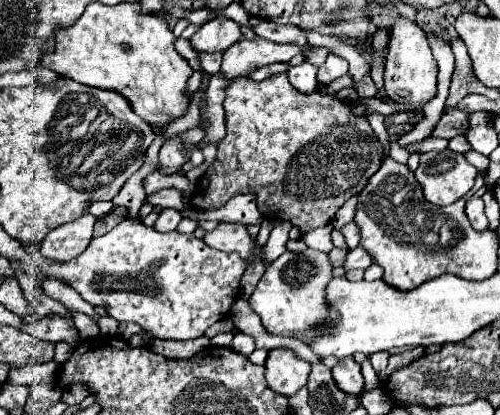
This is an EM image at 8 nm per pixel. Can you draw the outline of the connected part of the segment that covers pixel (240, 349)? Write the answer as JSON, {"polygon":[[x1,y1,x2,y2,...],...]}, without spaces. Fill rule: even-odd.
{"polygon":[[241,332,234,335,231,343,231,349,235,349,237,353,243,353,243,355,247,357,249,354,253,353,255,348,255,341,252,337]]}

